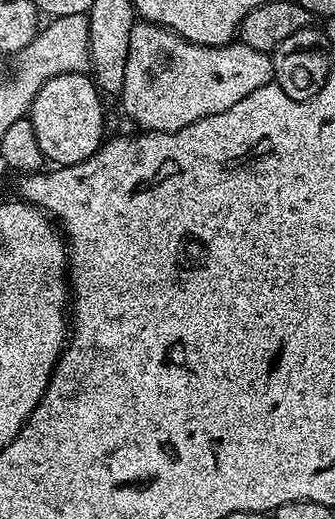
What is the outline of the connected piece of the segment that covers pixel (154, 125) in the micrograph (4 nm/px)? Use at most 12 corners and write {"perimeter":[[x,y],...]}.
{"perimeter":[[137,22],[122,110],[178,132],[274,83],[268,52]]}

